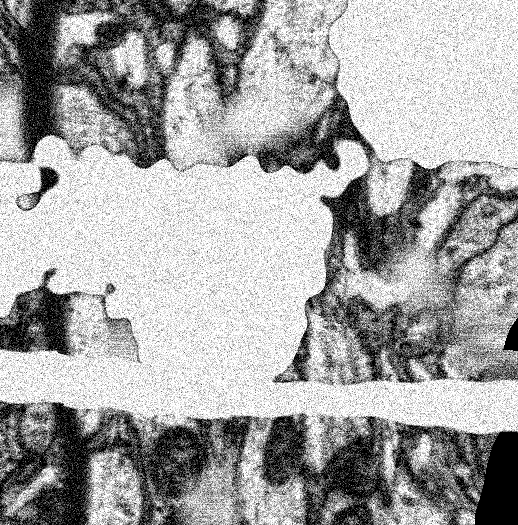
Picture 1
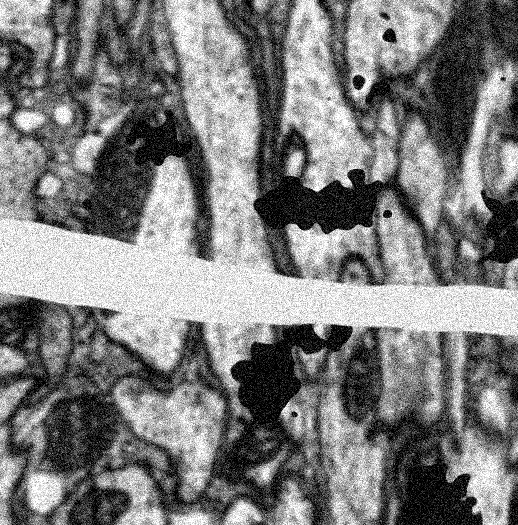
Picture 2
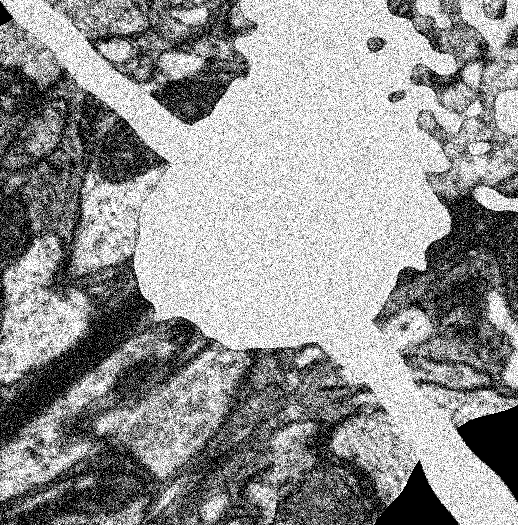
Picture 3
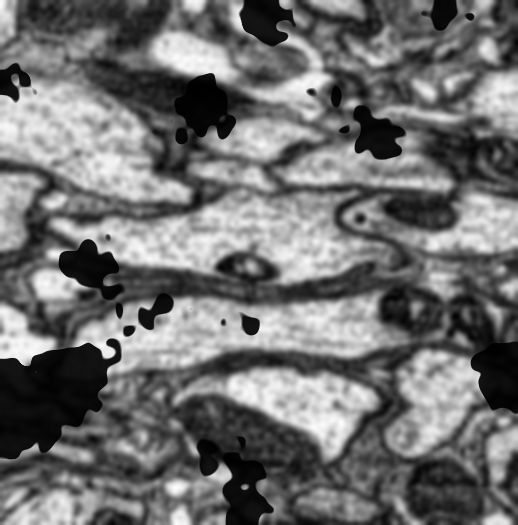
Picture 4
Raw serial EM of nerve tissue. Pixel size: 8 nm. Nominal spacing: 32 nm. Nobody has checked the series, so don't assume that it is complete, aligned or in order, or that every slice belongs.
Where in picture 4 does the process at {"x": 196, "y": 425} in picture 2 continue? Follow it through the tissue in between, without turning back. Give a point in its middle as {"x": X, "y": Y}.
{"x": 440, "y": 386}

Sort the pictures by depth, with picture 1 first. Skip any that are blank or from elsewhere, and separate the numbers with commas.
1, 4, 2, 3

